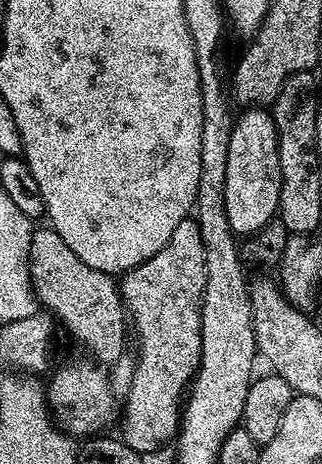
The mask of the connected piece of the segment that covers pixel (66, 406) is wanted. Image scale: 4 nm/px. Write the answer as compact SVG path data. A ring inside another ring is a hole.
M72 360L64 364L52 376L52 381L47 381L46 395L48 406L55 423L63 431L73 438L91 438L103 433L112 423L118 420L118 400L116 404L116 392L112 389L112 380L108 372L100 364L92 360Z

